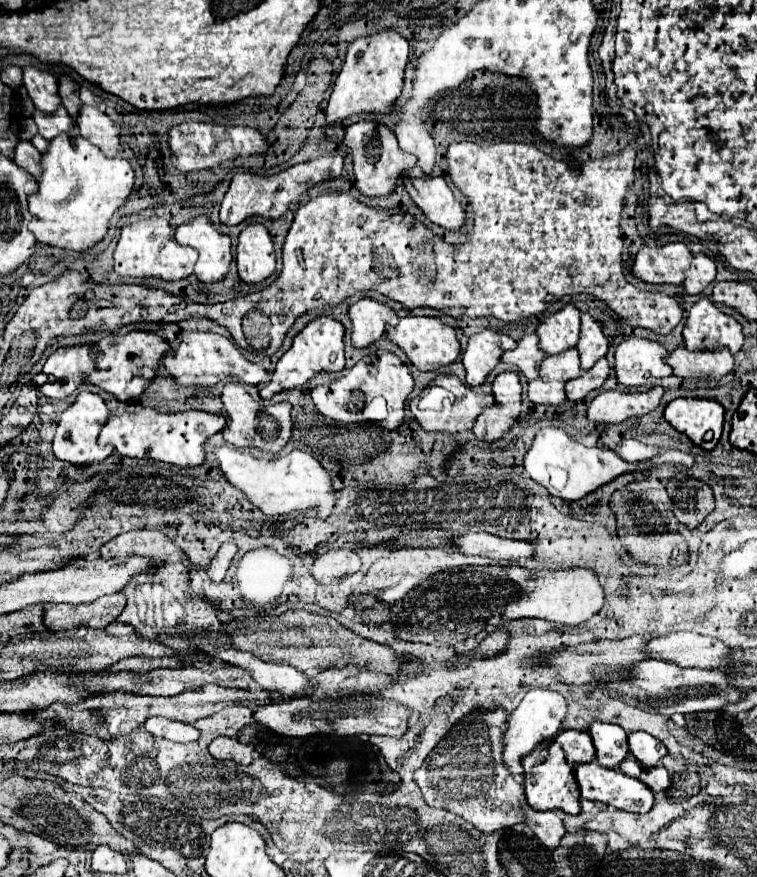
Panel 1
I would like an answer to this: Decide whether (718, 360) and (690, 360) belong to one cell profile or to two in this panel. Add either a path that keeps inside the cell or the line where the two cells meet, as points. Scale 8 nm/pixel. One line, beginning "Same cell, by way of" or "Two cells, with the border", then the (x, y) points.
Same cell, by way of (704, 366)

